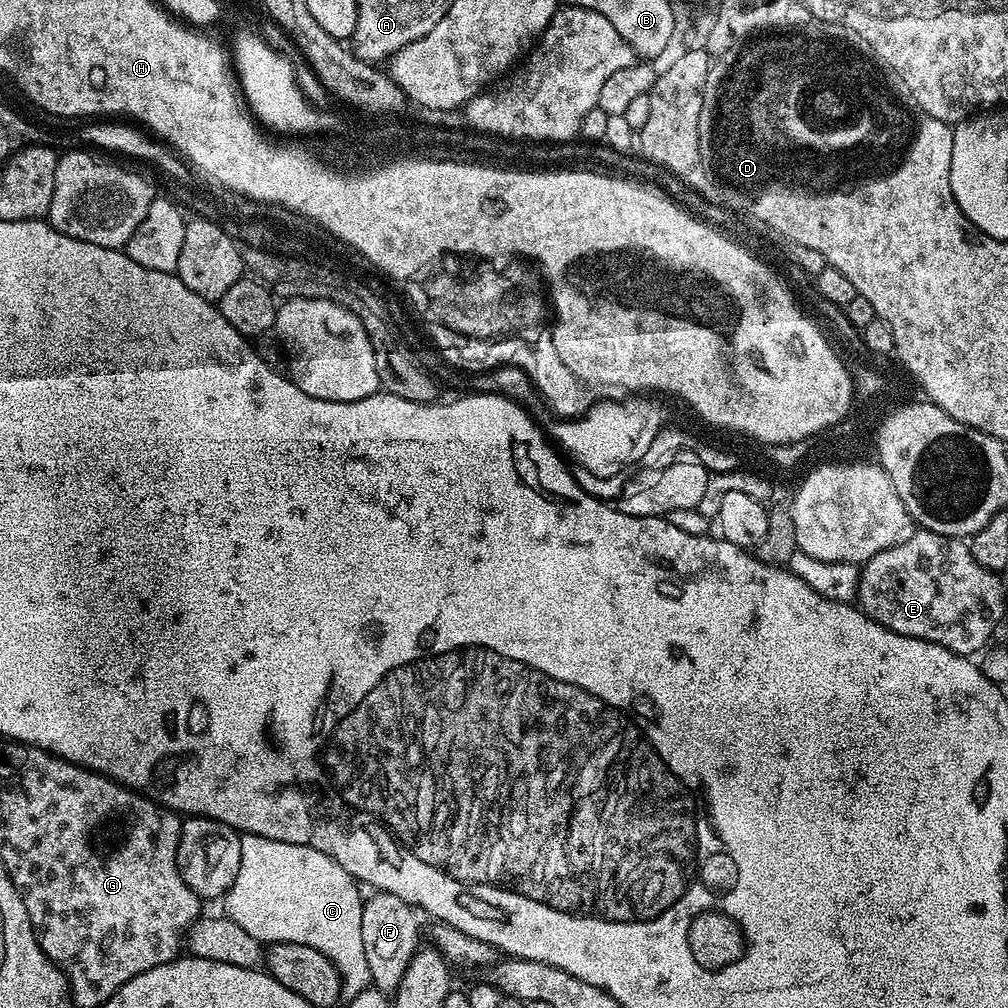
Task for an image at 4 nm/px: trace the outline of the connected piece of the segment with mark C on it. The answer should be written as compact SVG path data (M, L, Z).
M241 835L242 866L238 866L238 878L234 886L222 898L223 911L228 919L238 922L246 934L258 938L262 945L298 942L302 946L314 946L334 966L340 975L340 994L345 1001L356 999L372 983L370 966L366 962L366 949L362 947L362 910L364 901L358 896L357 881L334 858L314 850L310 846L298 846L290 842L274 842L265 836Z

